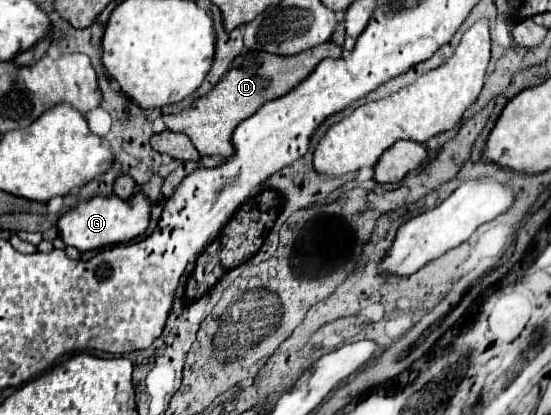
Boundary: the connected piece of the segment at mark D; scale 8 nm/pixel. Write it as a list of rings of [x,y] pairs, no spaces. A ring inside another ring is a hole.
[[[328,41],[320,47],[312,47],[312,51],[302,51],[300,55],[292,57],[272,55],[266,51],[246,51],[234,59],[228,75],[224,75],[224,79],[220,79],[220,83],[216,83],[216,87],[208,95],[196,99],[196,103],[192,103],[182,113],[164,115],[162,119],[174,133],[188,135],[200,155],[220,155],[228,159],[234,153],[230,137],[236,125],[248,119],[248,115],[256,113],[256,109],[260,109],[266,101],[282,97],[290,89],[294,89],[326,57],[342,57],[342,47]]]

